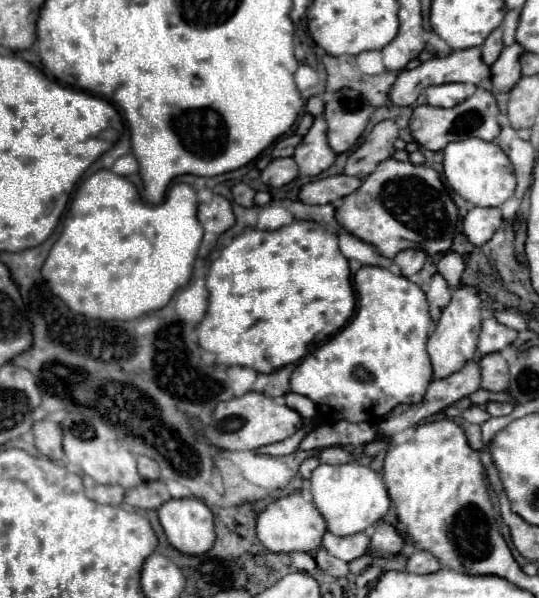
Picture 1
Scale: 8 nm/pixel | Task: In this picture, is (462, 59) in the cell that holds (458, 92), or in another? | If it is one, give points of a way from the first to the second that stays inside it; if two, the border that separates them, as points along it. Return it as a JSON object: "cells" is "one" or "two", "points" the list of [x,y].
{"cells":"two","points":[[423,96],[424,91],[427,88],[429,88],[429,86],[434,85],[448,83],[466,83],[470,87]]}

